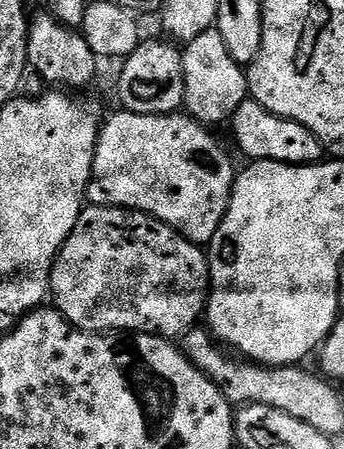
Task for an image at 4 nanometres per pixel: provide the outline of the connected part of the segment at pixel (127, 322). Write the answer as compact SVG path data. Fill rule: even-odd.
M90 204L83 209L80 220L76 220L76 228L72 228L72 236L68 236L64 248L58 253L50 277L50 293L58 313L63 314L77 330L88 330L92 334L137 332L178 340L199 325L208 305L208 254L201 245L189 242L151 214Z

